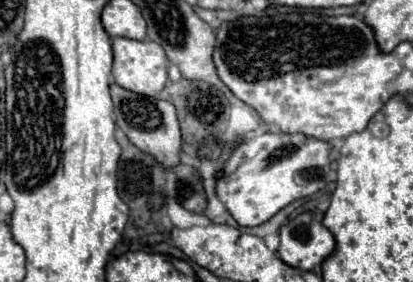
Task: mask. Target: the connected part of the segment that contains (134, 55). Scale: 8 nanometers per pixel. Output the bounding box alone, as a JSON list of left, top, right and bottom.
[112,37,168,97]

